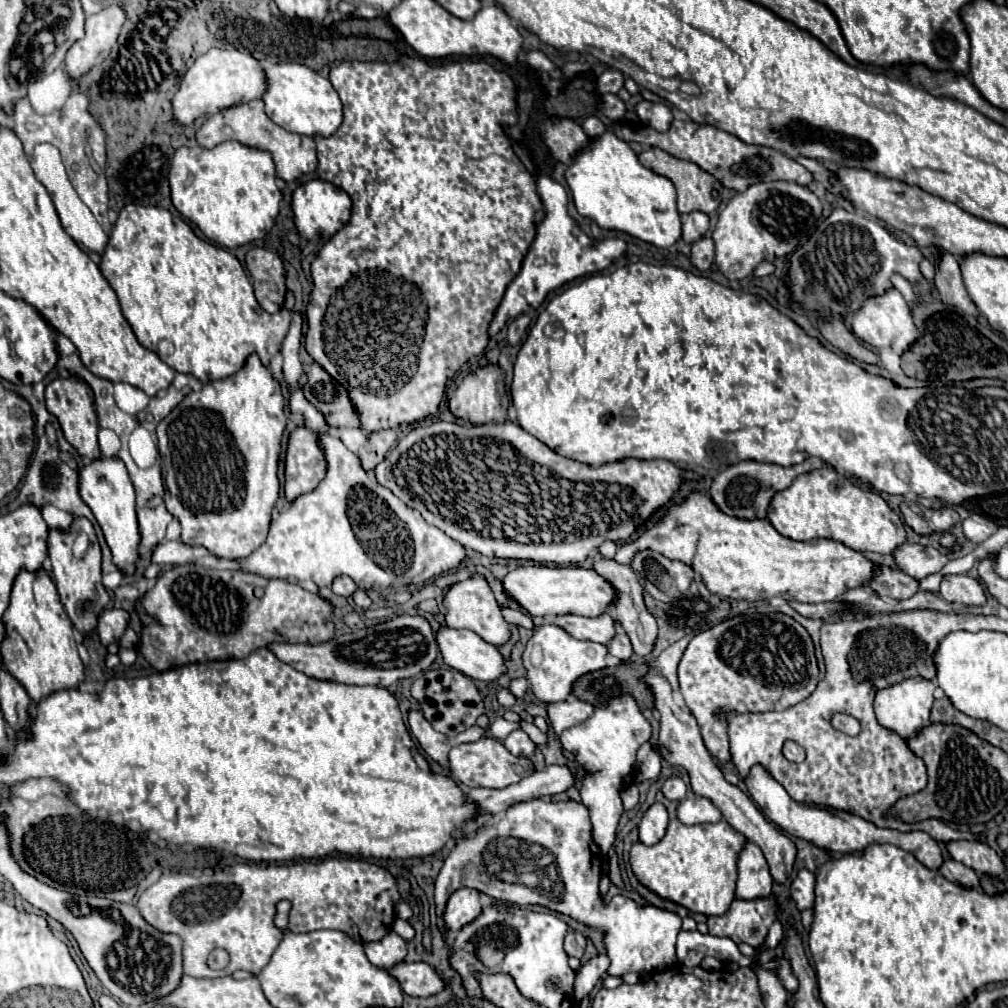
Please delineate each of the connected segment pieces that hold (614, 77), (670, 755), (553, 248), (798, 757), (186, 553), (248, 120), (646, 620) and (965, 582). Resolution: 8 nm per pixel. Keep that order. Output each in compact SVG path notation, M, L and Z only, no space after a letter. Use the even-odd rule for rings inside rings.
M607 69L597 81L597 89L599 89L601 95L605 95L605 93L615 93L617 95L621 87L623 87L623 75L615 69Z
M649 671L645 673L645 677L641 677L643 683L649 685L649 689L653 691L653 697L655 697L655 707L657 711L661 713L661 731L659 731L659 743L657 743L657 749L661 753L661 757L673 765L673 767L683 767L689 777L691 777L691 789L693 793L701 795L701 797L707 797L711 799L719 811L723 813L723 819L733 827L737 829L739 833L743 833L751 843L759 845L769 867L771 867L771 877L775 883L783 885L789 877L791 877L791 871L793 871L793 865L795 865L795 843L783 835L781 831L775 829L775 825L771 825L763 813L757 809L757 805L749 799L747 793L743 793L741 789L737 789L735 785L727 783L719 765L713 761L713 757L709 755L707 747L703 745L703 739L701 739L701 733L699 733L699 725L695 721L693 715L681 711L681 707L673 701L673 691L671 691L671 685L669 681L657 673L657 671ZM673 723L679 723L675 729L673 729Z
M541 175L537 179L537 191L539 197L545 205L545 219L541 221L541 225L537 227L537 237L527 253L527 257L523 259L521 271L519 275L509 283L501 305L495 311L495 317L491 321L489 327L489 335L499 333L499 329L503 325L507 325L507 321L515 319L517 315L529 311L529 309L537 309L545 295L557 287L561 287L563 283L569 283L577 277L589 275L589 273L597 273L607 269L613 259L617 259L625 249L625 241L623 239L591 239L587 237L581 227L577 225L577 221L573 221L567 213L567 191L563 189L561 183L557 183L555 179Z
M787 741L785 747L783 747L783 755L789 759L789 761L795 761L795 763L801 763L805 759L805 751L793 743L793 741Z
M169 541L169 543L155 547L151 563L157 563L157 565L187 565L187 563L191 563L197 557L203 557L203 555L207 555L207 549L189 547L181 541Z
M255 99L237 107L229 107L223 109L215 115L211 115L203 127L197 131L197 141L211 149L223 141L235 139L243 145L249 147L257 147L257 149L267 149L273 155L275 161L275 169L277 169L277 177L281 177L283 181L291 183L291 181L299 181L303 175L309 175L317 169L317 147L313 137L309 135L297 135L291 131L285 131L283 127L275 125L265 113L263 113L263 101Z
M595 553L593 557L595 557L595 571L597 571L601 577L605 577L605 579L613 585L613 589L615 589L615 593L617 593L615 603L613 603L613 607L615 607L615 617L617 617L617 621L621 623L621 627L625 629L627 637L631 639L633 651L635 651L637 655L641 655L641 657L649 657L649 655L653 653L653 649L655 649L655 643L657 643L657 621L655 621L655 617L647 611L647 607L645 607L645 603L643 603L643 585L639 583L637 575L633 573L633 569L631 569L629 565L619 565L619 563L613 561L613 559L611 559L611 561L605 561L605 559L601 559L597 553Z
M947 575L941 581L939 595L949 603L961 603L969 607L983 607L987 603L981 583L969 575Z

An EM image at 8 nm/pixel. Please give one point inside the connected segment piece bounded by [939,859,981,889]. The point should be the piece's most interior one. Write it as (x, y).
(953, 870)

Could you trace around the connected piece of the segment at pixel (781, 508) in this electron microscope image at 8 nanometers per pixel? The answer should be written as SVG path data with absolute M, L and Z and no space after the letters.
M821 467L811 473L799 475L787 489L777 491L767 509L771 525L789 539L809 541L809 539L837 539L851 549L871 551L871 553L893 553L907 541L905 527L899 515L883 501L879 493L861 489L845 473Z

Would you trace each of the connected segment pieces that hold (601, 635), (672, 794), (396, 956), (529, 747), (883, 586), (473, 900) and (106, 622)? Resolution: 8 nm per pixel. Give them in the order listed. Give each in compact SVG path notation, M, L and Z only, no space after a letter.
M601 613L597 617L559 615L553 619L553 623L563 627L575 639L583 641L595 641L607 645L615 637L615 621L609 617L609 613Z
M671 777L671 779L667 779L665 783L663 783L663 795L667 797L667 799L677 799L677 801L681 801L681 799L685 799L685 795L687 795L687 787L685 787L685 783L683 783L683 779L681 777Z
M393 929L379 941L365 943L365 953L369 961L381 969L389 969L395 963L403 961L407 955L407 943L401 935L393 933Z
M513 731L505 741L503 745L513 753L513 755L519 755L519 757L531 757L533 751L535 751L535 743L527 737L527 733L523 731Z
M885 565L879 567L877 577L869 583L881 597L893 597L897 601L911 599L919 591L919 581L905 575L903 571L893 571Z
M457 889L447 905L445 905L445 913L443 913L443 921L445 921L445 929L449 933L459 931L463 925L471 923L477 915L481 913L481 903L479 903L479 891L475 889Z
M105 609L99 615L99 625L97 625L97 635L101 645L109 645L113 641L119 641L119 637L123 635L125 627L127 627L129 615L121 609Z

